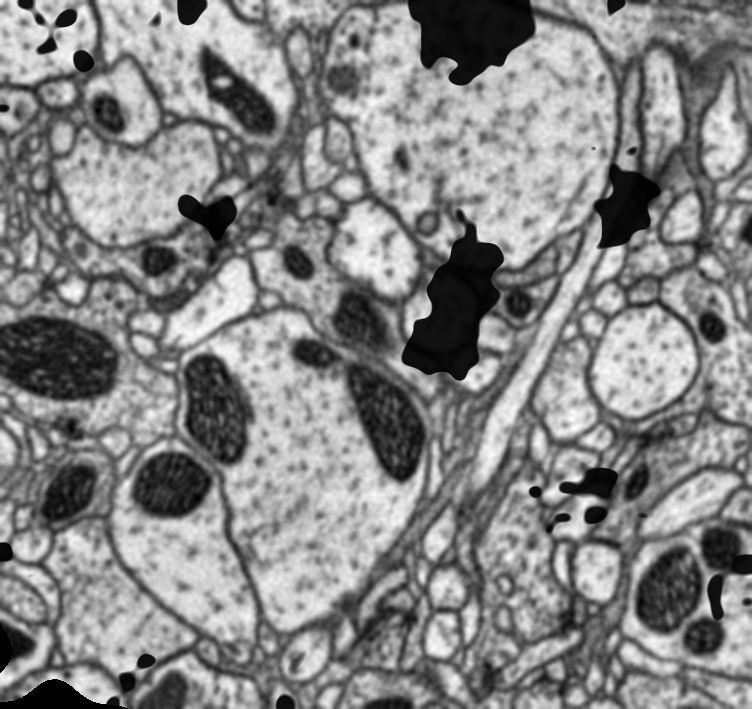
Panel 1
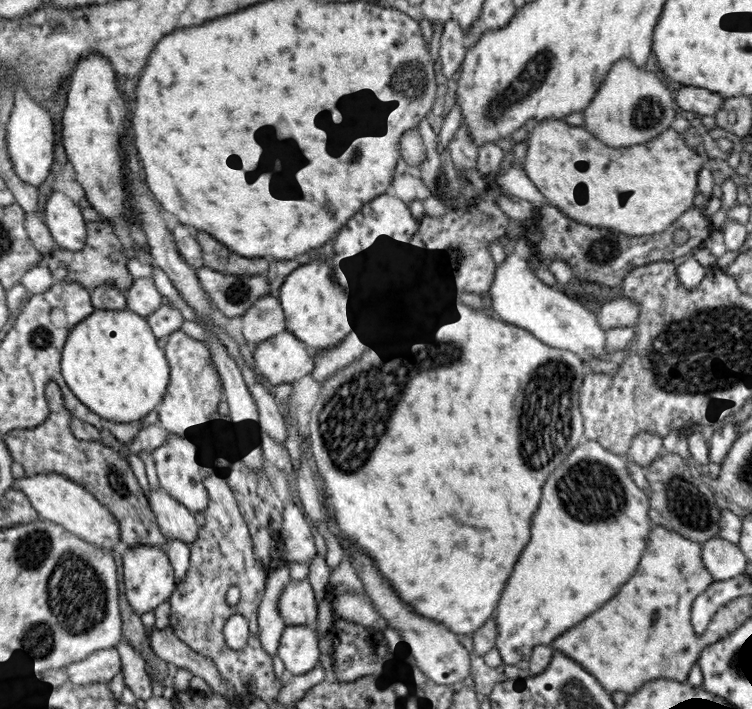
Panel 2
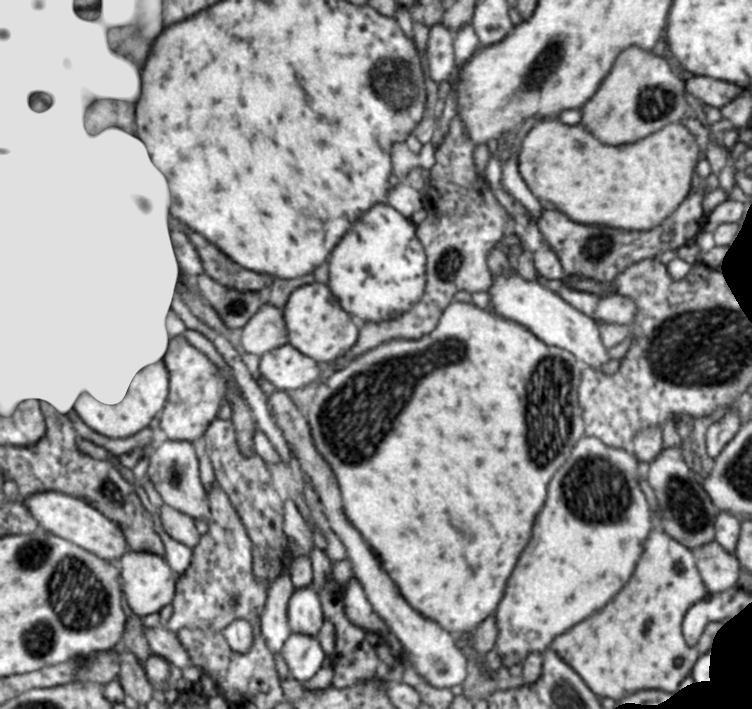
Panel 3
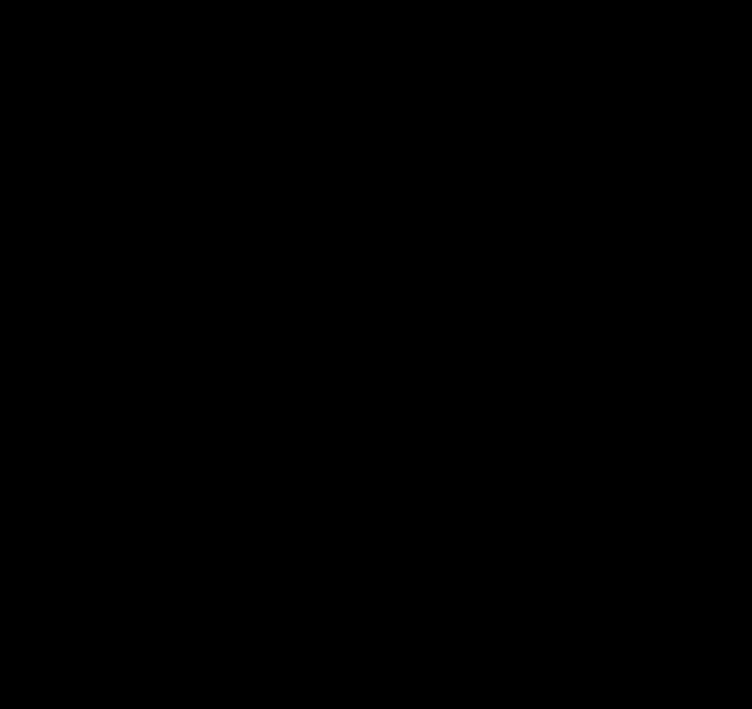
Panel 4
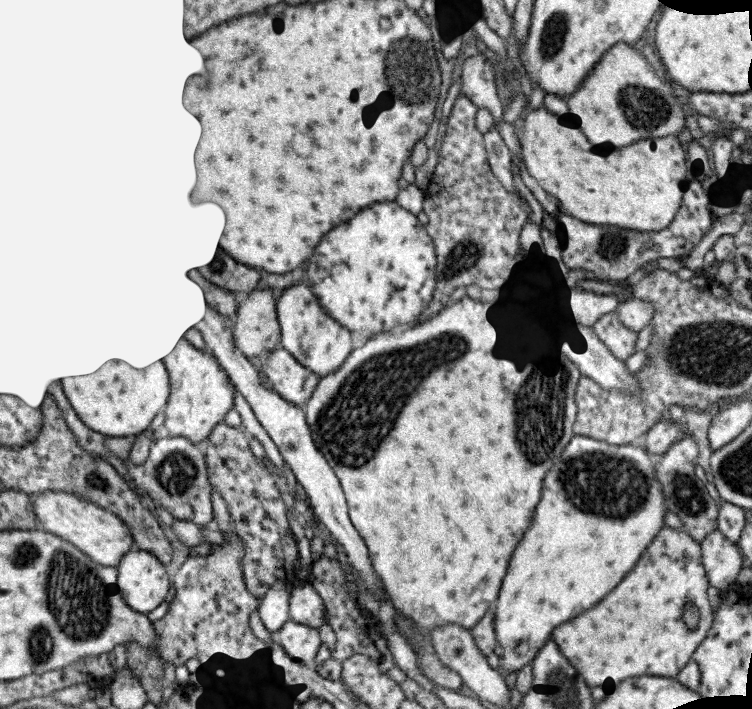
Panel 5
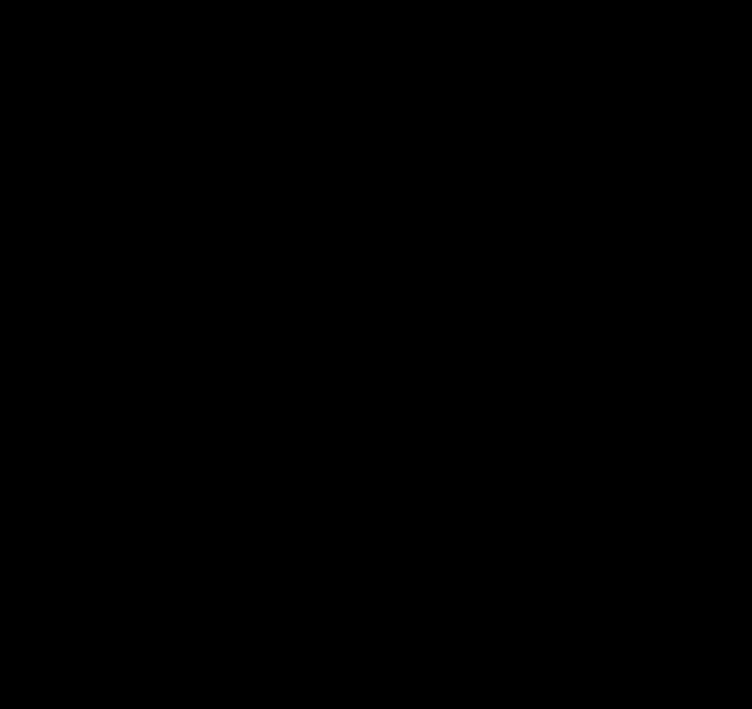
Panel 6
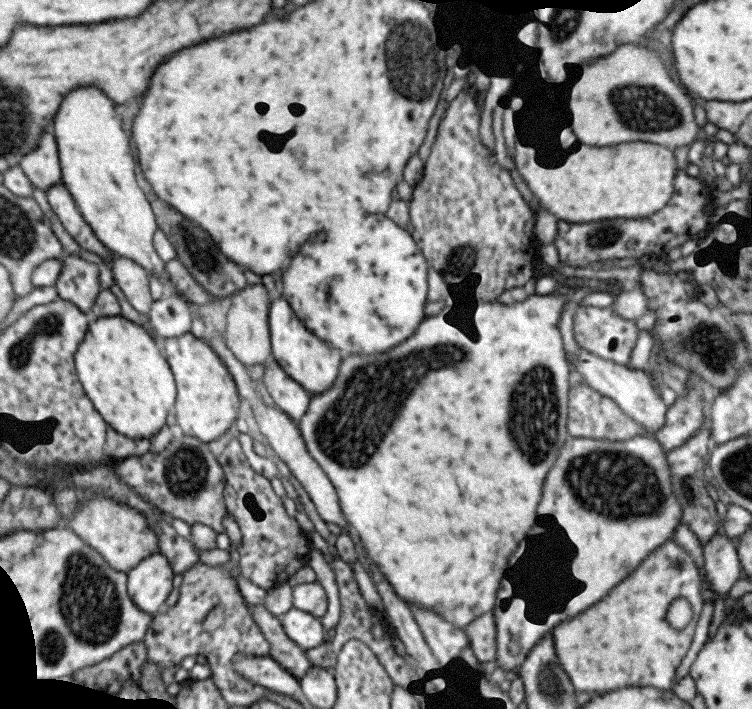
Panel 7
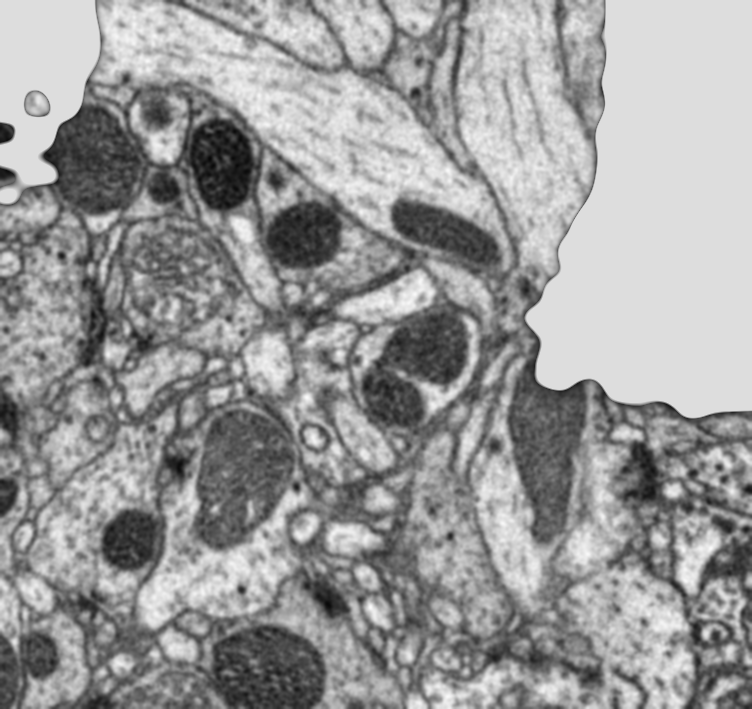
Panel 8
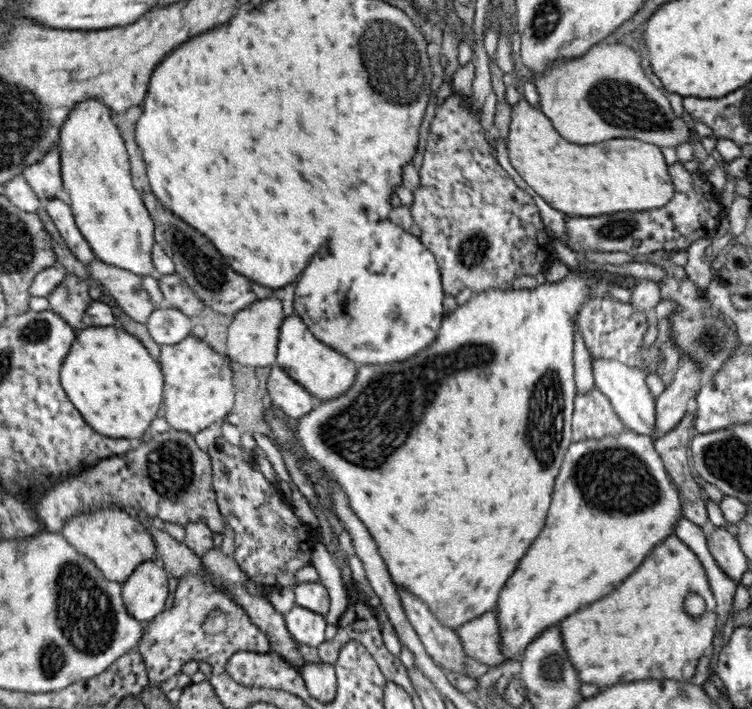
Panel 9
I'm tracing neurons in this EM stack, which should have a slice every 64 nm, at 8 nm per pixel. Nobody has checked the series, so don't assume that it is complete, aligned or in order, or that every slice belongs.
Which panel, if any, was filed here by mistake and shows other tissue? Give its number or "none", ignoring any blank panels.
8

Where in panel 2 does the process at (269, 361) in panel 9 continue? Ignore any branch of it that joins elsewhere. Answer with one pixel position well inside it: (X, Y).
(263, 320)

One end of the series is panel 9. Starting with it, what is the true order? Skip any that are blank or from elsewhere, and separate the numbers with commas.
9, 7, 5, 3, 2, 1

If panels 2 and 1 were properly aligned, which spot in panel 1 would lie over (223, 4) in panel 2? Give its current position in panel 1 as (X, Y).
(537, 3)

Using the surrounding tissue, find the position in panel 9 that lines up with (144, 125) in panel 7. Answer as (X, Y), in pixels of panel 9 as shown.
(141, 129)

